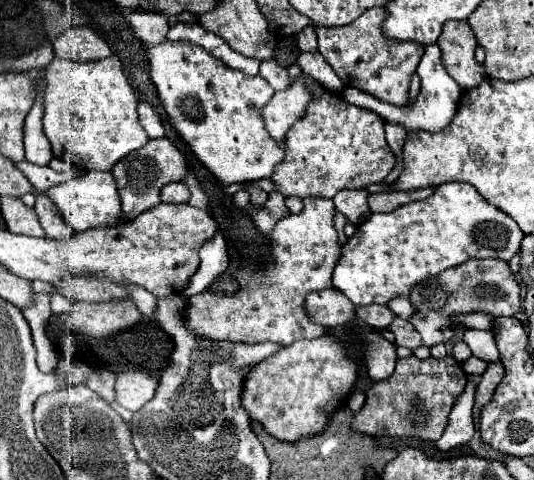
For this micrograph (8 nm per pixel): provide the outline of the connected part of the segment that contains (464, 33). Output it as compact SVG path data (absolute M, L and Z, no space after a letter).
M446 21L438 37L438 47L442 49L442 63L448 75L464 89L474 89L486 77L484 65L474 59L476 37L466 21Z

